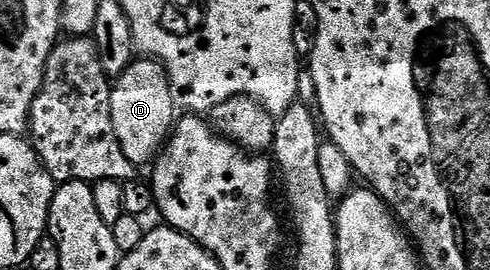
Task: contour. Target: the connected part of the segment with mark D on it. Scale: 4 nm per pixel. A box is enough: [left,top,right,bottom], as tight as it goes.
[112,59,178,167]

